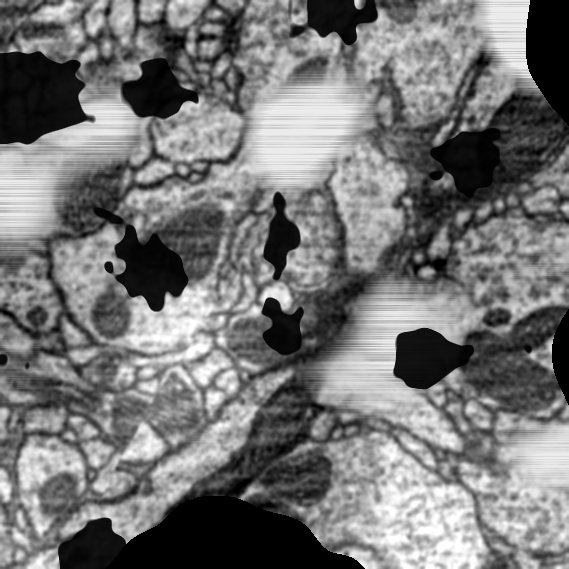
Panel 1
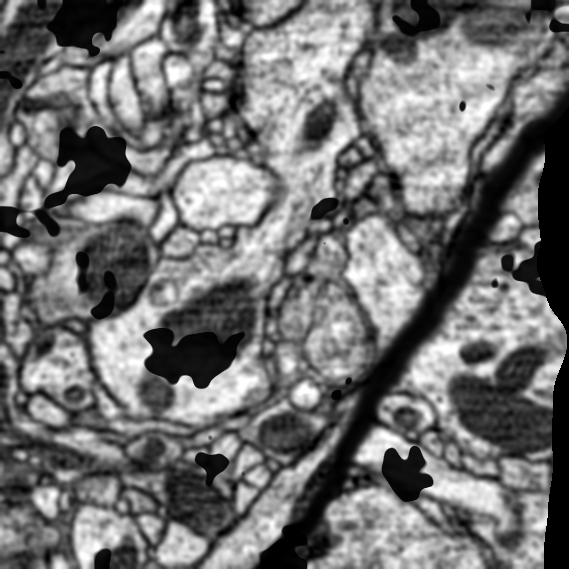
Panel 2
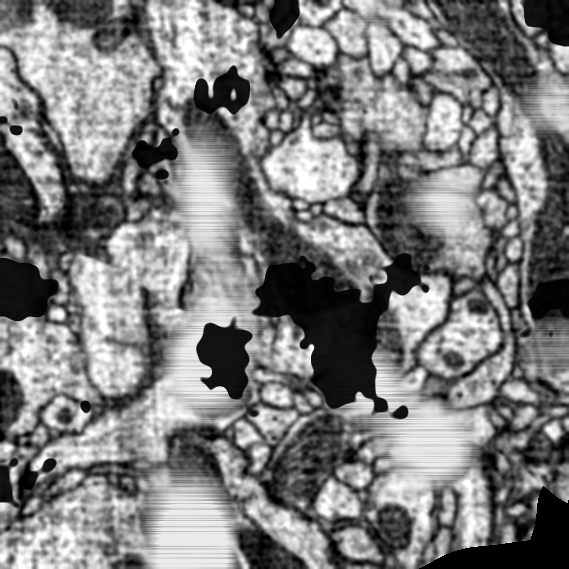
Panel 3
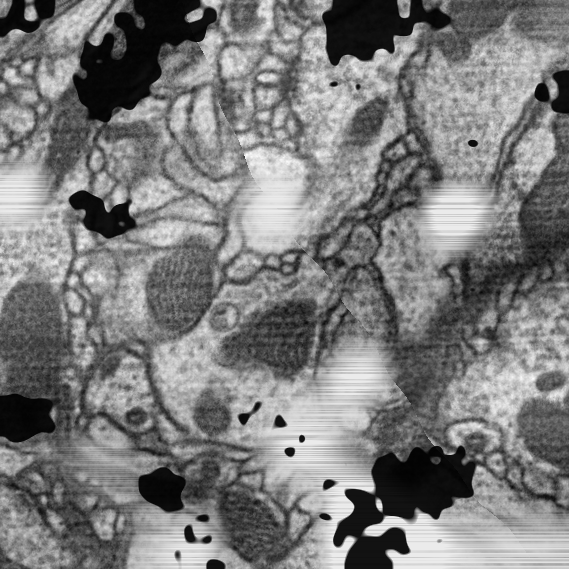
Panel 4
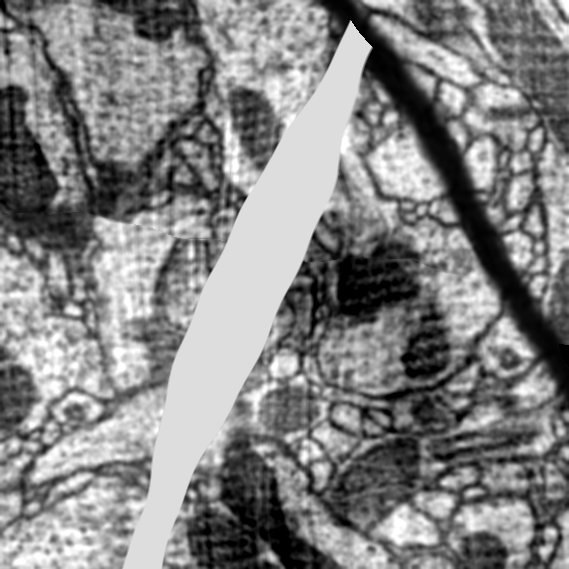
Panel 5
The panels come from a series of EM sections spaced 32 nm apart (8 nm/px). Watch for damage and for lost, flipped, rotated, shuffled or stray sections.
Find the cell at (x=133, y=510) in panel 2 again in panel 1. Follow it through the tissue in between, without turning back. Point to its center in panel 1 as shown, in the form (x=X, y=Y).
(x=86, y=429)

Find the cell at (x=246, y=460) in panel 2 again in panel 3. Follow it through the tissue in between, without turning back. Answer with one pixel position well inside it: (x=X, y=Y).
(x=272, y=423)

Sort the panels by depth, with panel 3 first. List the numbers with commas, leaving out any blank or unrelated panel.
3, 5, 1, 4, 2

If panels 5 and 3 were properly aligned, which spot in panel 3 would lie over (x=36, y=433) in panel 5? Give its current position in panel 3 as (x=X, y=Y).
(x=26, y=438)

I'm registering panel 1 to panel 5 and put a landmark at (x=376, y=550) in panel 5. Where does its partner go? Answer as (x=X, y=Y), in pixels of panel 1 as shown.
(x=161, y=471)

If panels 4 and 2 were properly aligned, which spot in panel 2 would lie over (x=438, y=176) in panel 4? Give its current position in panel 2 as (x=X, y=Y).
(x=401, y=184)

